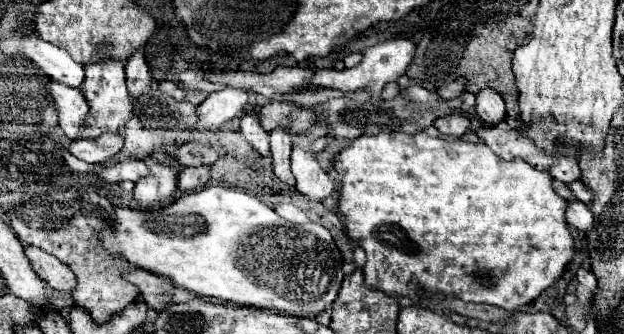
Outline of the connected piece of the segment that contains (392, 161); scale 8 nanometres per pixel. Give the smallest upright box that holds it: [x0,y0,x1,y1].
[334,133,574,311]

